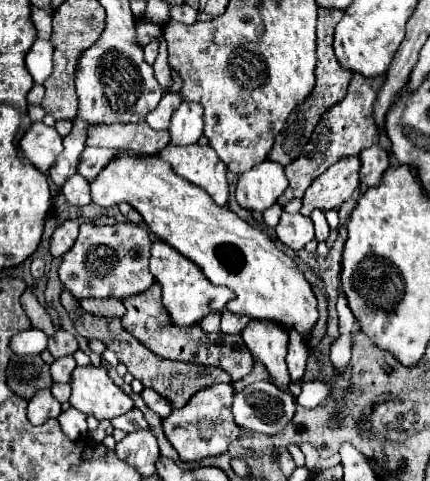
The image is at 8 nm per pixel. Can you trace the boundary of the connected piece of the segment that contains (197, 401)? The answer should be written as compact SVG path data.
M230 383L206 387L198 391L182 409L172 411L164 419L164 433L168 441L174 445L182 461L196 461L208 455L220 455L228 449L228 445L238 437L240 429L232 419L230 399L234 397L234 389Z

